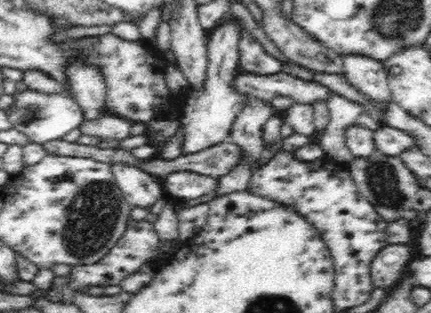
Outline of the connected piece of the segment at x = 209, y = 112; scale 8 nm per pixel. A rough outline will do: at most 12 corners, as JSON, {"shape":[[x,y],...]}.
{"shape":[[243,24],[208,31],[207,75],[180,104],[182,155],[227,142]]}

